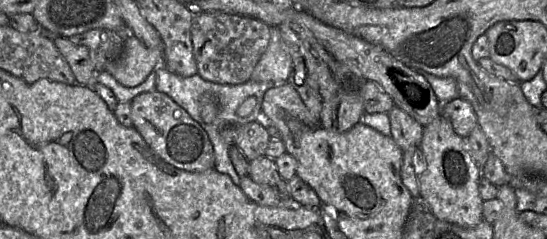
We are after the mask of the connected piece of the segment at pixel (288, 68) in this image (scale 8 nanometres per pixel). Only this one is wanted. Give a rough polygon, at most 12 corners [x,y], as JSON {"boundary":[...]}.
{"boundary":[[278,28],[250,80],[281,85],[293,61]]}

